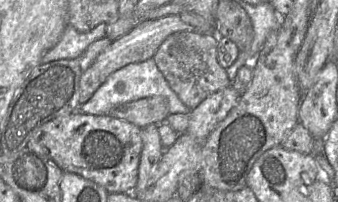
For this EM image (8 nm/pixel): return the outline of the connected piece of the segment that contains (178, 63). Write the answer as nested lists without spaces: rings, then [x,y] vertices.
[[[177,32],[165,39],[153,56],[170,88],[191,110],[210,95],[232,85],[226,69],[218,62],[218,39],[216,33],[202,35],[195,32]]]

